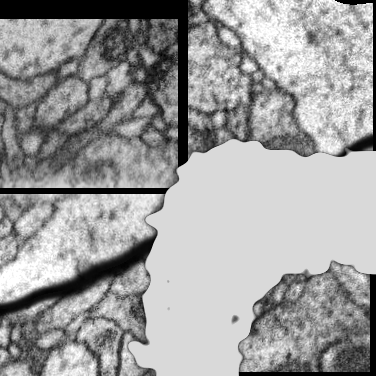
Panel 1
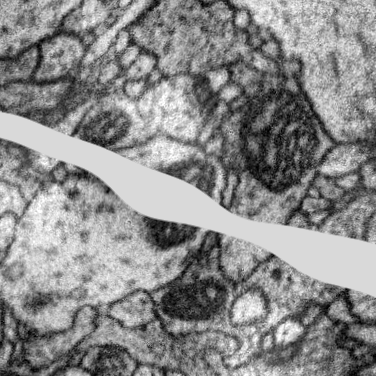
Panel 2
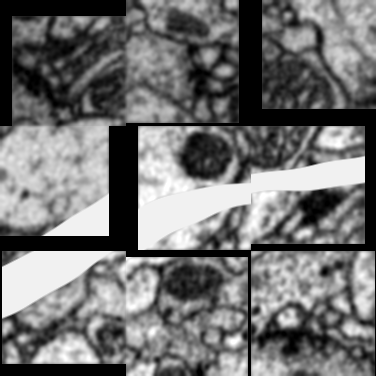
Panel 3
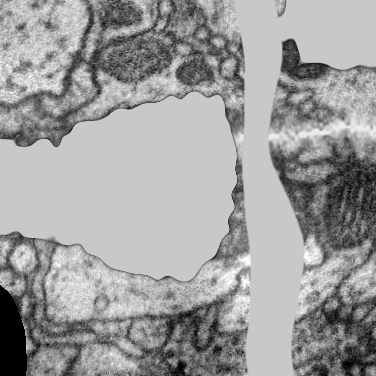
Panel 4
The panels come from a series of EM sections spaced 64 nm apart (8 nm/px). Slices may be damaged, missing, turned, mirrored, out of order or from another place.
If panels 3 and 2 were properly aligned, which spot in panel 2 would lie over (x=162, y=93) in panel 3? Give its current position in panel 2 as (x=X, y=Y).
(x=178, y=136)

